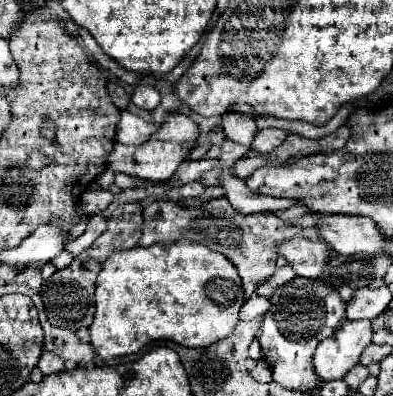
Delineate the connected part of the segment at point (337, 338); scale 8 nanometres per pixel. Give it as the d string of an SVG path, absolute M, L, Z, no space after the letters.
M346 320L336 334L322 340L314 352L316 372L324 380L338 380L358 364L362 350L372 340L370 320Z

